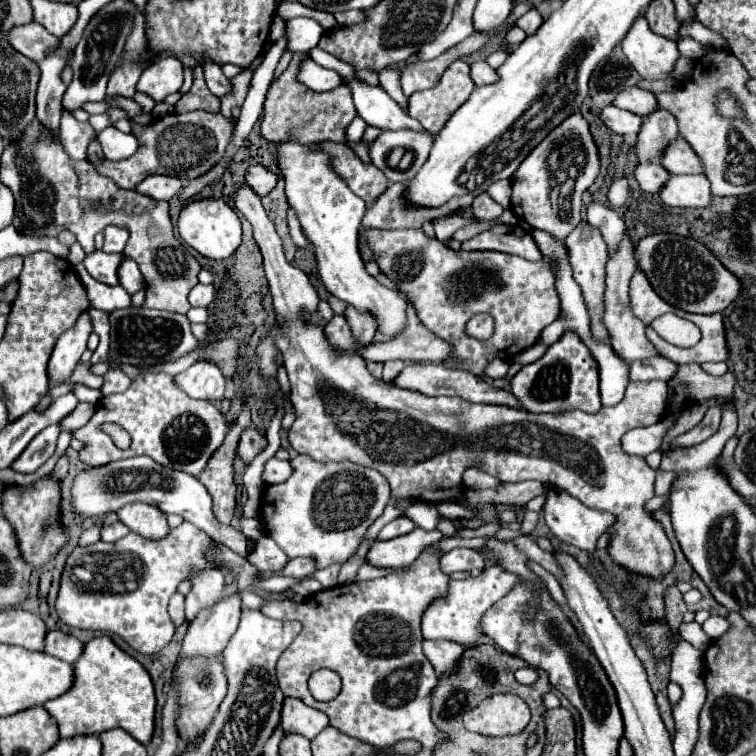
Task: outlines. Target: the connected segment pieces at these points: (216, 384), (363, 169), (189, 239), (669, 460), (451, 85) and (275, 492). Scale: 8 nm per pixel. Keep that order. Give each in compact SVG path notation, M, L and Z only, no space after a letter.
M197 362L191 368L187 368L185 372L173 376L173 380L191 398L203 398L203 400L221 400L223 398L225 378L215 364Z
M331 140L311 144L309 150L321 150L329 154L329 164L343 176L347 186L367 204L371 206L385 190L387 180L379 168L369 162L363 162L347 144L337 144Z
M203 198L203 200L193 200L185 204L177 220L177 230L185 244L189 244L201 256L211 258L211 260L229 258L241 244L239 216L223 198Z
M725 404L721 426L711 438L707 438L699 446L693 446L693 448L687 448L687 450L673 450L673 452L667 450L667 452L663 452L663 460L661 460L659 468L673 470L673 472L695 472L699 468L705 468L705 466L711 464L711 460L721 456L725 442L731 436L735 436L735 432L737 432L737 414L733 412L731 404Z
M457 60L445 70L435 88L409 96L407 112L411 118L419 120L427 132L437 136L451 114L469 98L473 88L475 84L469 76L469 66L463 60Z
M295 456L291 460L293 474L289 480L281 484L267 486L267 528L265 534L277 542L277 546L289 556L289 558L313 558L317 564L317 570L323 570L331 564L343 564L347 562L359 548L367 528L383 514L383 508L387 506L389 484L387 480L375 472L373 468L353 464L353 462L315 462L309 456Z

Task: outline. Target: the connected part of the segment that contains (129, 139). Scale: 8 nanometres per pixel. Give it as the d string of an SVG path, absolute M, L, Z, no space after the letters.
M105 128L99 134L99 142L107 160L123 160L137 150L137 138L133 134L123 134L117 128Z

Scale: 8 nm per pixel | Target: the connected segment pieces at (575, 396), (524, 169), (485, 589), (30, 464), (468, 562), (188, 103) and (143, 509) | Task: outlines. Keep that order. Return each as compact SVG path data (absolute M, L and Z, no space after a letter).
M567 330L547 352L533 364L523 366L511 380L511 392L519 398L527 412L565 412L565 410L583 410L597 412L599 402L599 366L591 356L589 348Z
M577 112L559 124L517 168L511 178L511 210L531 228L551 232L563 242L581 224L581 194L593 184L597 174L597 146L589 134L587 120Z
M491 566L483 570L481 576L477 578L467 578L467 580L451 580L447 588L447 596L433 600L427 606L427 612L423 612L421 620L421 630L423 638L427 640L453 640L459 644L473 644L481 638L479 632L479 620L485 614L487 608L491 608L497 600L501 600L515 584L517 576L511 572L505 572L497 566Z
M59 424L47 426L43 432L39 432L39 436L35 436L29 442L29 446L11 464L11 468L17 470L17 472L35 472L41 464L45 464L55 454L55 446L57 446L59 434L61 434L61 426Z
M453 548L441 558L441 568L445 574L453 574L459 570L473 570L473 568L483 568L485 560L481 552L471 550L471 548Z
M195 66L193 70L193 86L183 98L175 104L175 112L191 112L191 110L205 110L205 112L221 112L221 100L213 96L203 80L203 66Z
M127 504L121 510L117 510L119 520L133 532L145 536L145 538L163 538L169 532L167 516L159 512L159 508L149 504Z

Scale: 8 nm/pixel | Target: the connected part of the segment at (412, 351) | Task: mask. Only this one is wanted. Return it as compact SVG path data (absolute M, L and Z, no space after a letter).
M413 306L407 308L407 330L389 340L389 342L379 342L379 344L369 344L363 350L357 350L365 360L375 360L375 362L387 362L387 360L421 360L421 362L439 362L445 360L451 352L451 346L443 340L439 340L435 334L431 334L419 318L415 316Z

